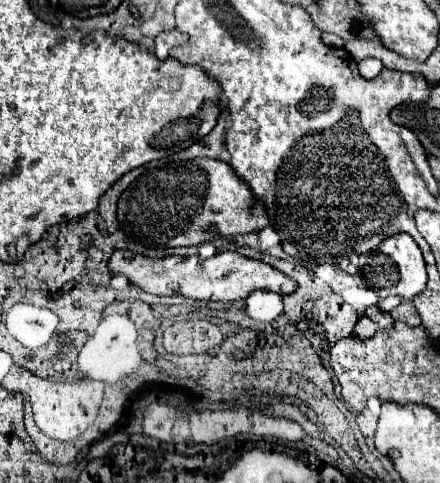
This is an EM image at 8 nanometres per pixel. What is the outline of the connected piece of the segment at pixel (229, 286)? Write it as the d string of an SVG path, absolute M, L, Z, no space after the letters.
M114 251L108 261L108 271L112 275L122 273L130 285L164 297L168 295L182 295L186 299L194 301L240 301L246 299L250 291L274 291L280 295L292 293L296 289L296 283L282 275L280 271L272 269L270 265L264 265L262 261L242 257L234 251L216 253L210 259L200 257L180 257L180 255L168 255L168 257L144 257L130 251Z

